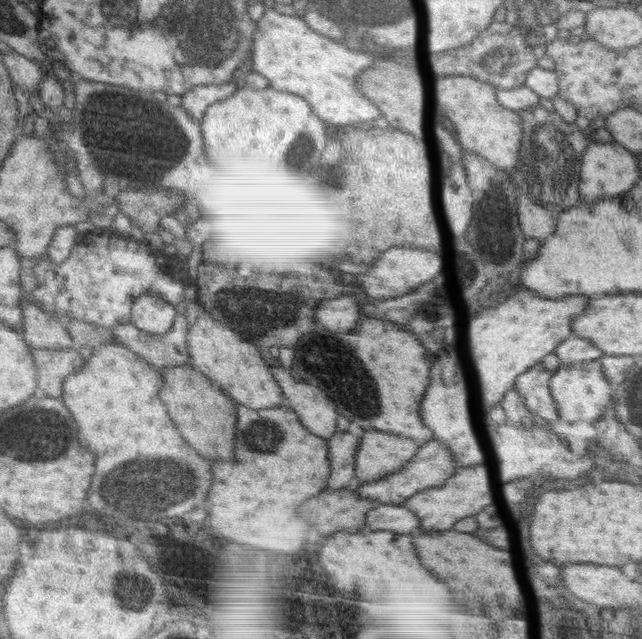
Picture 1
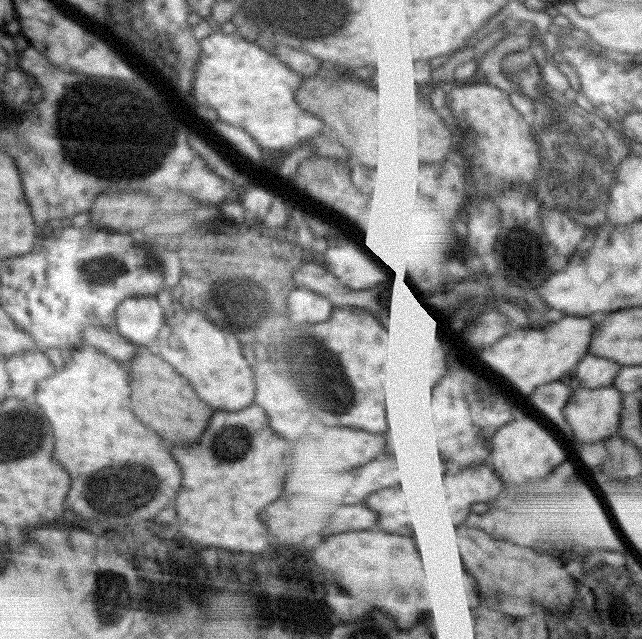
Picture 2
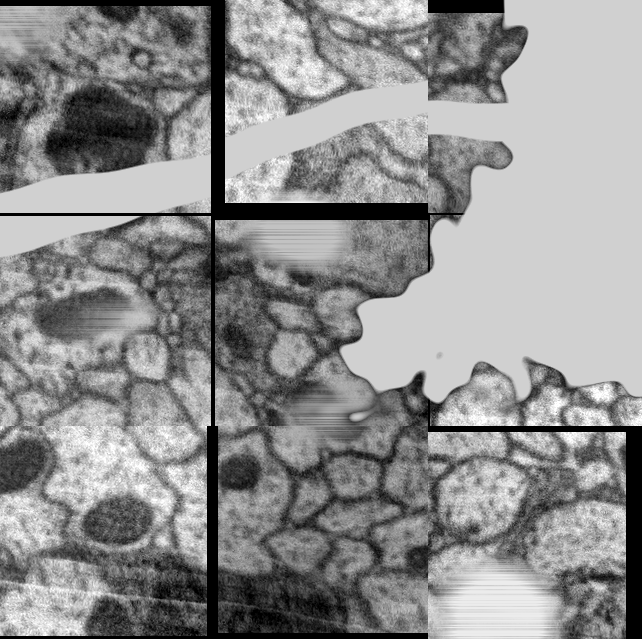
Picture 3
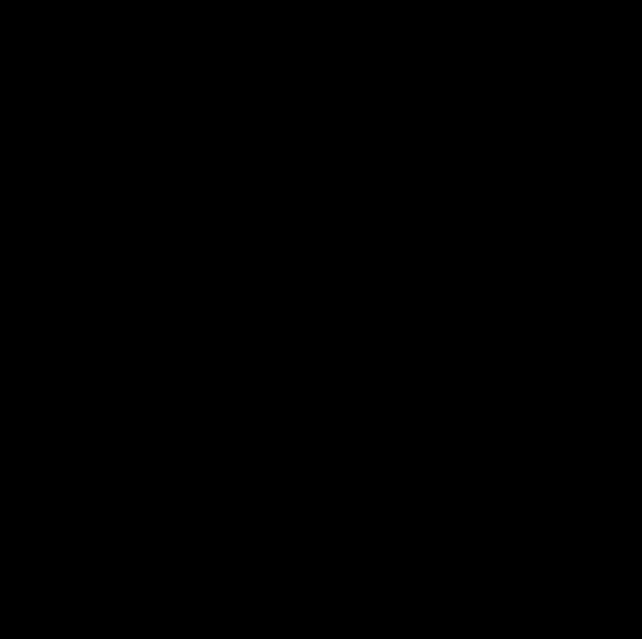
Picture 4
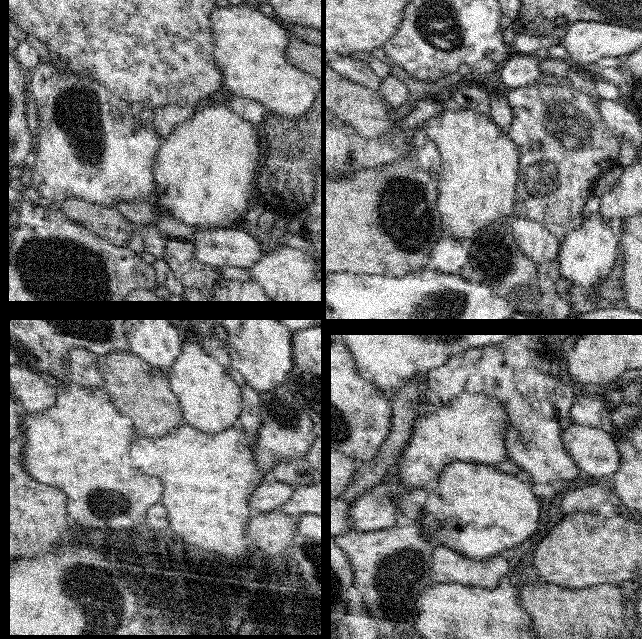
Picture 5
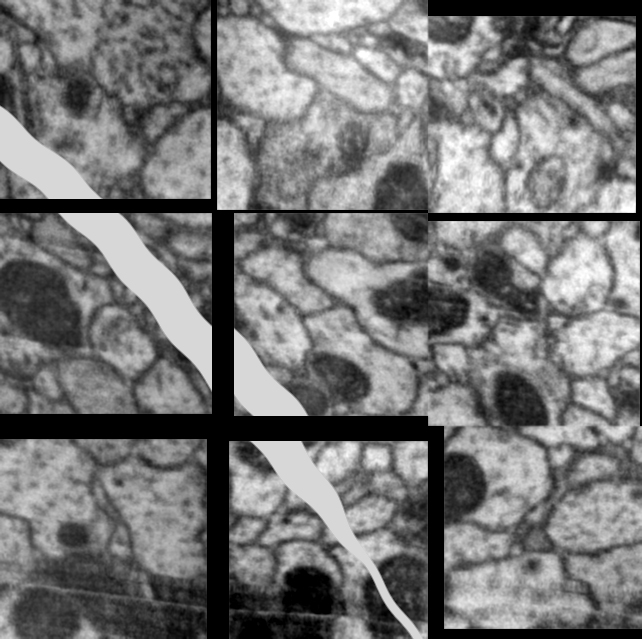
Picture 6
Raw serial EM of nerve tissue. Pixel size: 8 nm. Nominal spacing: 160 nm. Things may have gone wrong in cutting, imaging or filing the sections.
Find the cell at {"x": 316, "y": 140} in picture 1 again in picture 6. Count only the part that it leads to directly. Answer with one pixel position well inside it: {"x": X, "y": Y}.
{"x": 198, "y": 175}

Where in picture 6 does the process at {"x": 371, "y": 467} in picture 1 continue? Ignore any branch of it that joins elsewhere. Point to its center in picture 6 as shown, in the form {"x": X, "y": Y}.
{"x": 336, "y": 462}

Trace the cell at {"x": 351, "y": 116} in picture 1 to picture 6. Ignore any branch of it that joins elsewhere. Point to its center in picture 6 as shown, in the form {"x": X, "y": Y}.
{"x": 250, "y": 60}

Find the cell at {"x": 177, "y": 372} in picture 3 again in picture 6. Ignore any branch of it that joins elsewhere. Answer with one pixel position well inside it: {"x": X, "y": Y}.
{"x": 171, "y": 409}

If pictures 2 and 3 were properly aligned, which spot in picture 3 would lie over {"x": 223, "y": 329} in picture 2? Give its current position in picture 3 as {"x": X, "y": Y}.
{"x": 229, "y": 363}

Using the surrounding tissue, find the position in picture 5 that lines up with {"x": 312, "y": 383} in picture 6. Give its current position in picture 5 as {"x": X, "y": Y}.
{"x": 285, "y": 405}

